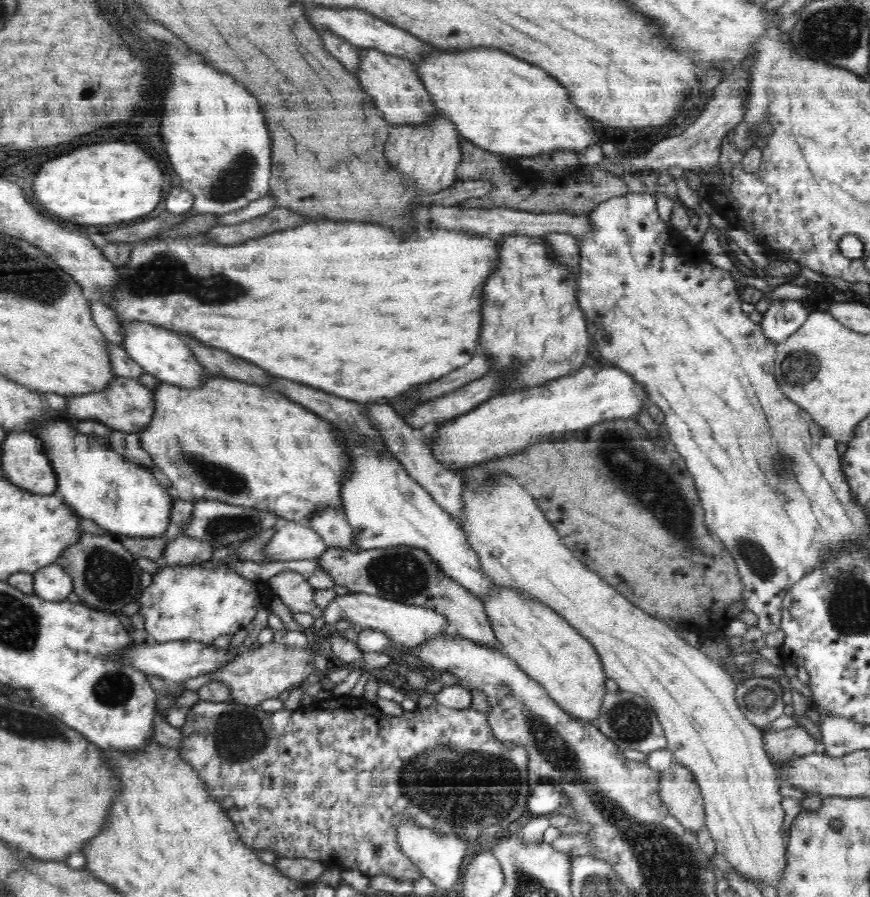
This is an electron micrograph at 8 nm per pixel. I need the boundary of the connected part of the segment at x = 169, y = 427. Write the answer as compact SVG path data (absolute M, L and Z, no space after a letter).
M209 375L202 387L185 389L161 382L151 391L154 395L154 414L149 425L143 428L144 432L137 435L139 436L140 446L151 455L159 476L169 481L175 498L190 500L193 503L200 500L219 500L229 505L270 511L285 521L292 522L308 520L316 509L322 507L338 507L343 510L339 486L343 476L347 473L349 452L345 448L343 438L335 433L337 430L333 428L332 423L328 424L326 420L322 420L316 414L308 412L304 406L300 406L296 402L290 402L288 398L284 398L278 392L272 392L272 390L266 390L266 388L260 388L260 386L250 386L250 384L244 384L244 382L238 382L238 380L226 380L226 378L214 375Z

